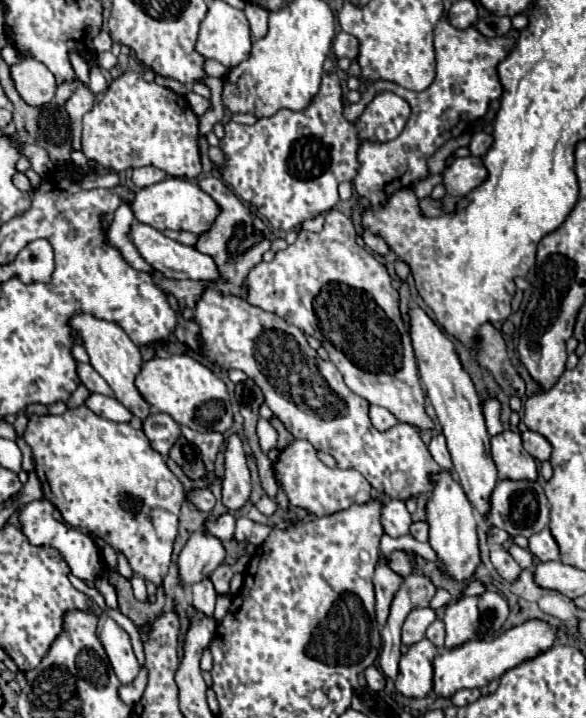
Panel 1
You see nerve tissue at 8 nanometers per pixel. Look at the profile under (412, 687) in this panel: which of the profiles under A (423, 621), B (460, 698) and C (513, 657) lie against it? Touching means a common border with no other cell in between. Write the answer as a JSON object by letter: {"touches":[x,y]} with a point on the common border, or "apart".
{"A":{"touches":[416,642]},"B":"apart","C":{"touches":[433,671]}}

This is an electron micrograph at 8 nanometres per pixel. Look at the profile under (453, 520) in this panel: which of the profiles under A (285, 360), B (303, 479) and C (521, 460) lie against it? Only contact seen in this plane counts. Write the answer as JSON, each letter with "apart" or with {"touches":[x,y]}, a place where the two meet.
{"A":{"touches":[430,480]},"B":"apart","C":"apart"}

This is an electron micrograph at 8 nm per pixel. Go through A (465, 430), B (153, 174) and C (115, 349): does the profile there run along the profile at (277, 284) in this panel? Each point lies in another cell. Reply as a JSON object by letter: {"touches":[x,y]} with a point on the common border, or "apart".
{"A":{"touches":[417,368]},"B":"apart","C":"apart"}

